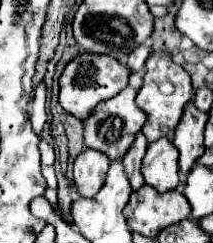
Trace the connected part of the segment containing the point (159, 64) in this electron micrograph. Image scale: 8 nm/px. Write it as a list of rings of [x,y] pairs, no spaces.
[[[166,50],[150,54],[150,60],[146,60],[146,74],[144,74],[144,84],[136,96],[136,104],[148,114],[148,120],[142,128],[142,134],[146,136],[148,144],[164,138],[170,130],[178,126],[178,120],[182,116],[182,108],[192,100],[192,84],[190,84],[190,74],[178,66],[172,60],[172,54]]]

